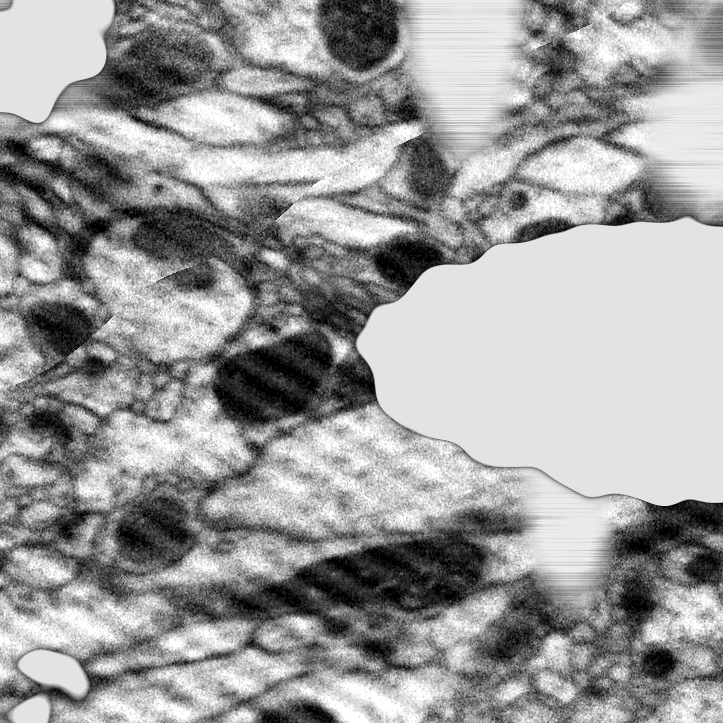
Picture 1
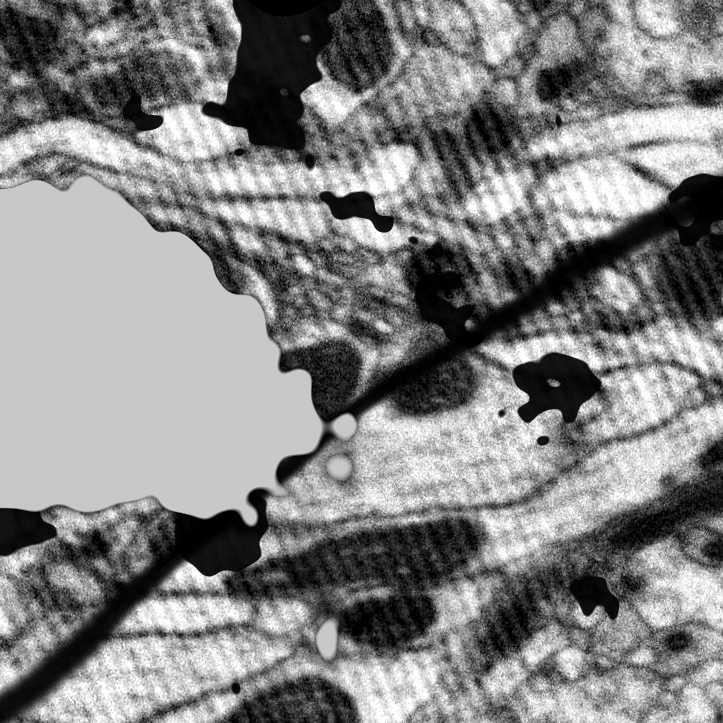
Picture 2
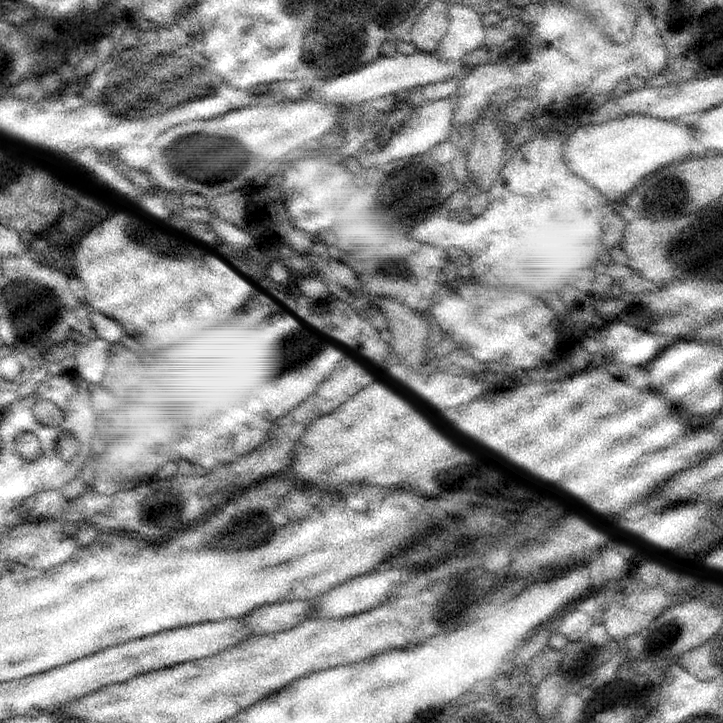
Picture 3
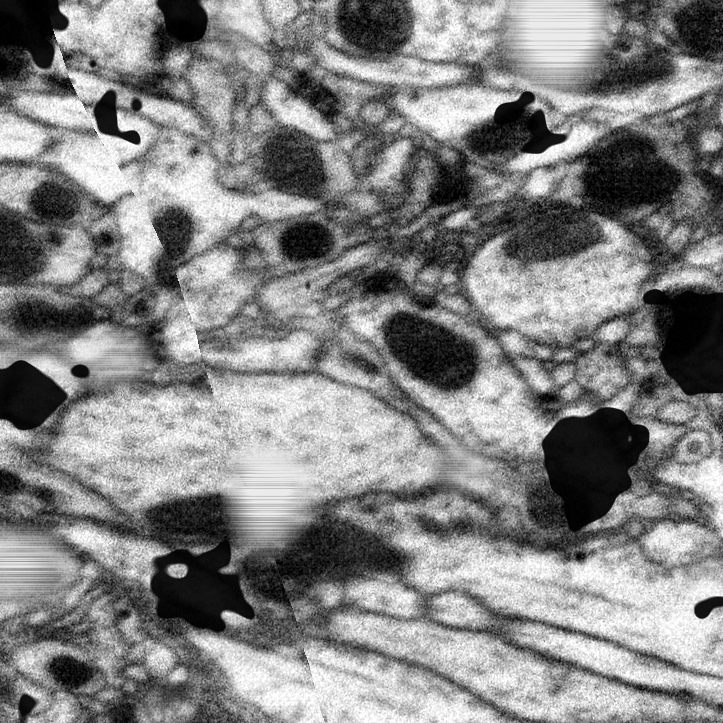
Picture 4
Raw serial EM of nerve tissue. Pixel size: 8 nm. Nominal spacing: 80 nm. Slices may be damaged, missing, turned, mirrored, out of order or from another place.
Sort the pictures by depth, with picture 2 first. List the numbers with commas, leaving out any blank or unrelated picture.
2, 1, 4, 3

